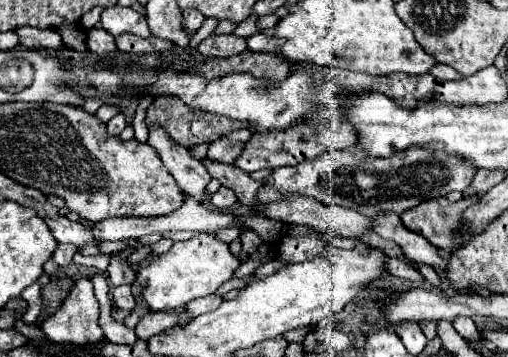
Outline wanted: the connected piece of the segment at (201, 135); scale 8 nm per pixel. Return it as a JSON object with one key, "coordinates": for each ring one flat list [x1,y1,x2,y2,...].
{"coordinates":[[163,95,163,97,157,97,149,109,147,109,147,125,151,123,159,123,161,127,165,127,167,135,183,145,183,147,193,147,193,145,199,145,199,143,211,143,235,129,251,129,249,123,237,123,235,119,225,119,223,115,209,115,205,111,193,111,193,107,189,107,187,103,181,103,181,99,177,97,171,97,171,95]]}

